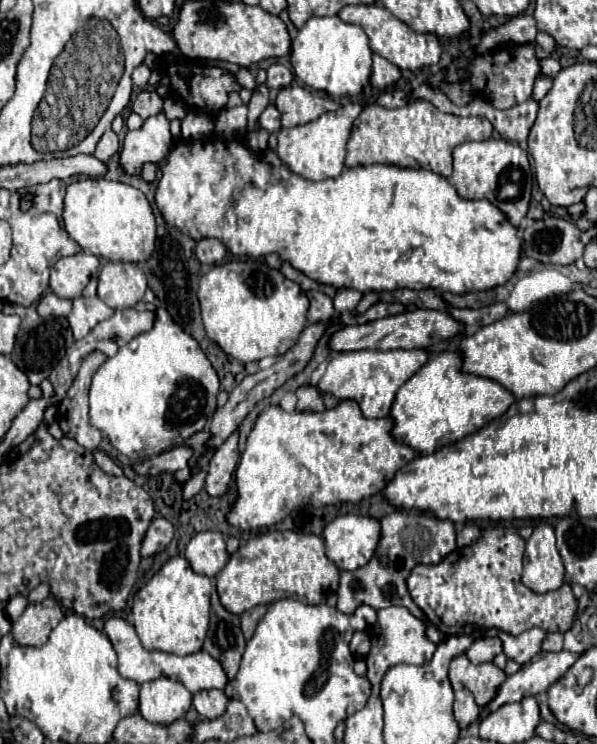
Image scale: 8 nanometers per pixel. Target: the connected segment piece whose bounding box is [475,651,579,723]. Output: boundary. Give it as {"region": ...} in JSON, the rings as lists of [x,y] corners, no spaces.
{"region":[[[569,651],[537,653],[529,663],[521,665],[521,669],[515,675],[509,675],[505,683],[499,685],[495,699],[491,699],[485,705],[485,709],[481,711],[475,723],[481,723],[489,713],[497,711],[505,703],[515,703],[527,695],[537,695],[541,691],[547,691],[575,663],[577,657],[579,655]]]}

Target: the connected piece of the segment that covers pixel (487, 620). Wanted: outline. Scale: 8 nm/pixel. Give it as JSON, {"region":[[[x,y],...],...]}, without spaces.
{"region":[[[487,527],[473,547],[461,547],[443,561],[415,565],[407,577],[409,595],[425,613],[431,625],[445,635],[465,635],[475,629],[501,629],[521,635],[527,629],[541,627],[547,633],[565,633],[571,629],[577,599],[569,583],[557,591],[537,595],[521,583],[525,541],[513,527]]]}

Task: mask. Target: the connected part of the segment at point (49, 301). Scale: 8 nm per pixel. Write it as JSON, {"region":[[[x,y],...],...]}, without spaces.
{"region":[[[47,291],[43,297],[41,297],[41,301],[39,301],[39,305],[37,305],[37,313],[41,315],[41,317],[67,317],[69,313],[71,313],[71,301],[69,299],[61,299],[61,297],[57,297],[55,293],[51,293],[51,291]]]}

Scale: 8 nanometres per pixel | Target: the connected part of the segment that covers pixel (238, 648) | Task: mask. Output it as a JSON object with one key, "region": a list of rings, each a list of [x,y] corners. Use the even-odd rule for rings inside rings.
{"region":[[[213,595],[211,601],[211,623],[207,639],[203,643],[203,651],[207,651],[223,665],[227,679],[231,681],[239,669],[239,661],[245,649],[245,637],[239,629],[239,617],[221,607],[217,595]]]}

